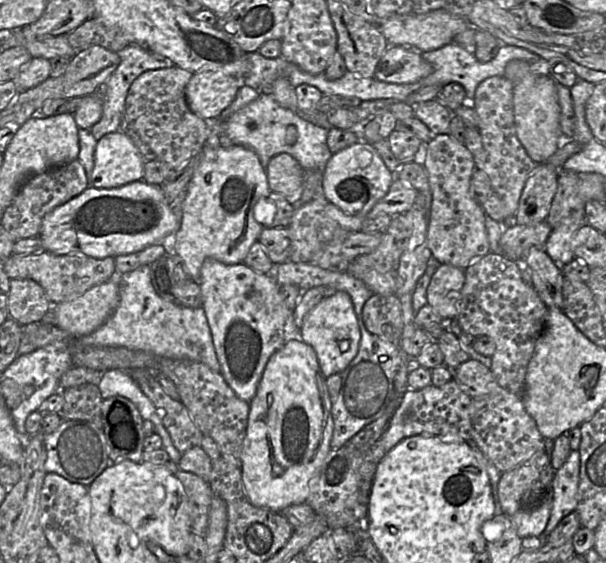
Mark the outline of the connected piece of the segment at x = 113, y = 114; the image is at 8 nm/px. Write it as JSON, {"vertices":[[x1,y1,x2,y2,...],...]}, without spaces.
{"vertices":[[131,43,116,53,120,57,118,67,97,90,102,100,103,109,100,120,91,127,91,133,96,140,101,139,108,133,116,132,121,129,126,97,131,84,137,77,148,70,175,66,171,59,165,57,165,60,159,60,148,48,137,44]]}

